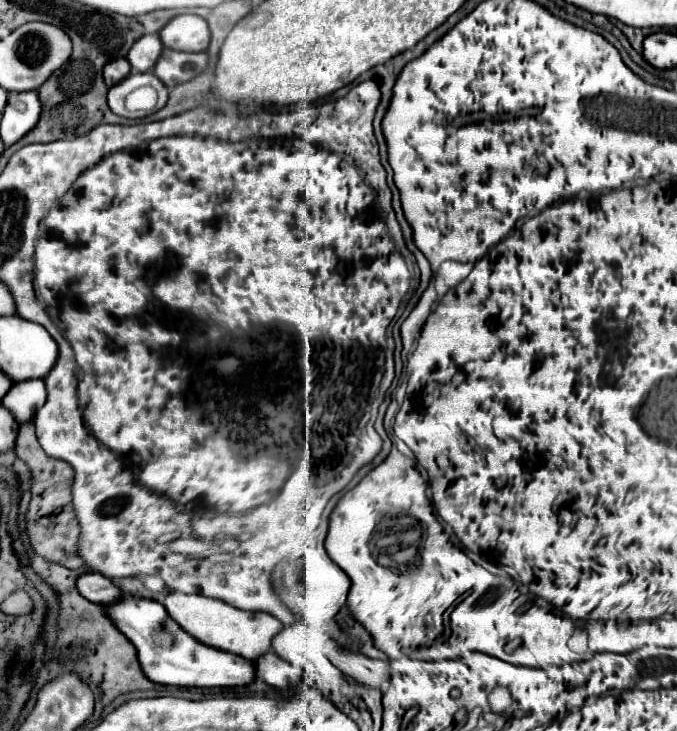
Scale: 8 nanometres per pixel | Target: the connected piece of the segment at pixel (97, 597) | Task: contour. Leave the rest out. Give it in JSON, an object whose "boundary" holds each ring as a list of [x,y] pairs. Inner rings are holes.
{"boundary":[[[82,573],[76,579],[76,587],[88,601],[98,605],[110,605],[120,597],[120,589],[116,589],[112,581],[100,573]]]}

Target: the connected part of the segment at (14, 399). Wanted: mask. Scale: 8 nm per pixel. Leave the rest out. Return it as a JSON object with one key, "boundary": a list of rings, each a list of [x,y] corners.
{"boundary":[[[32,379],[32,381],[14,383],[12,389],[6,393],[2,405],[10,409],[10,413],[16,417],[18,423],[24,423],[24,421],[32,421],[36,409],[40,409],[44,401],[46,401],[44,381]]]}

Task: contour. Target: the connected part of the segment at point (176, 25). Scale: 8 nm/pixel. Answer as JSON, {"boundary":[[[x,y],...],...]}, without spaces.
{"boundary":[[[178,15],[162,31],[164,47],[180,51],[206,51],[210,45],[208,23],[198,15]]]}

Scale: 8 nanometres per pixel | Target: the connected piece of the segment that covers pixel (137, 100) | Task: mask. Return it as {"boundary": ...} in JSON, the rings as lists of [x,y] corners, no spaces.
{"boundary":[[[130,73],[108,91],[110,109],[128,119],[141,119],[160,111],[168,101],[168,89],[152,73]]]}

